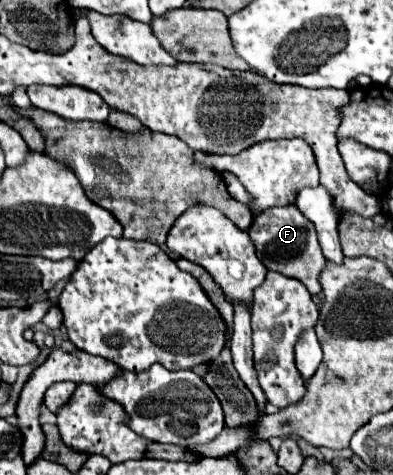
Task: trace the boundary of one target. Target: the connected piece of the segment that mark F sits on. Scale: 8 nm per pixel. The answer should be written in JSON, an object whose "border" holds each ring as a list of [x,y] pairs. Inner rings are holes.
{"border":[[[296,205],[268,209],[268,211],[260,213],[260,217],[254,217],[252,227],[248,229],[248,235],[256,247],[260,261],[268,269],[302,281],[312,295],[318,295],[322,291],[320,273],[326,265],[326,259],[320,251],[318,233],[316,233],[314,223],[308,221]]]}

